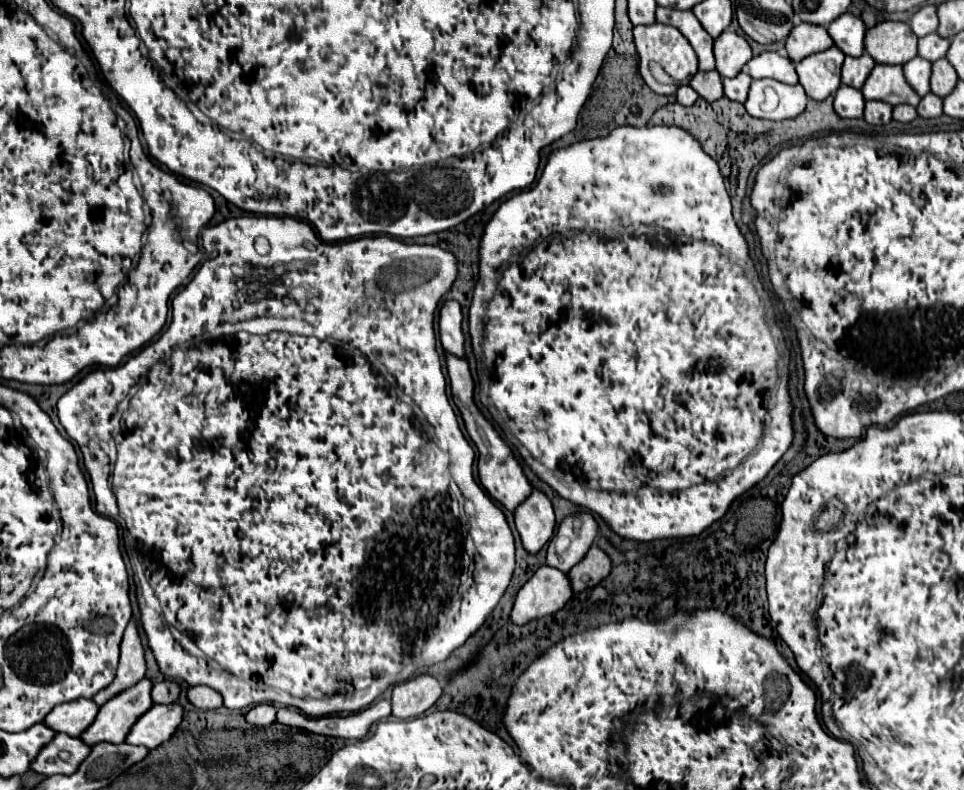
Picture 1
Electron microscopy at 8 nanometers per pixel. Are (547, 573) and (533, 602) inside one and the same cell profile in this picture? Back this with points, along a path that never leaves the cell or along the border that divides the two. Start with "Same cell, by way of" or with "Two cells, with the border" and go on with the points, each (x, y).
Same cell, by way of (541, 587)

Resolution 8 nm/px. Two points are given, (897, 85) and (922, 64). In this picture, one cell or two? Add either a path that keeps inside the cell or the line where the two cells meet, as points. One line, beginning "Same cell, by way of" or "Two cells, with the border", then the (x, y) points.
Two cells, with the border (903, 66), (906, 81), (908, 81), (909, 86), (912, 86), (913, 90), (916, 91), (916, 93), (920, 95), (921, 98)

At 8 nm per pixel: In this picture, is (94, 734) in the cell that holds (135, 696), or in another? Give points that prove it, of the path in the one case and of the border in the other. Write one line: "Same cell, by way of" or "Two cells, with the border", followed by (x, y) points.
Same cell, by way of (131, 695), (118, 705)

